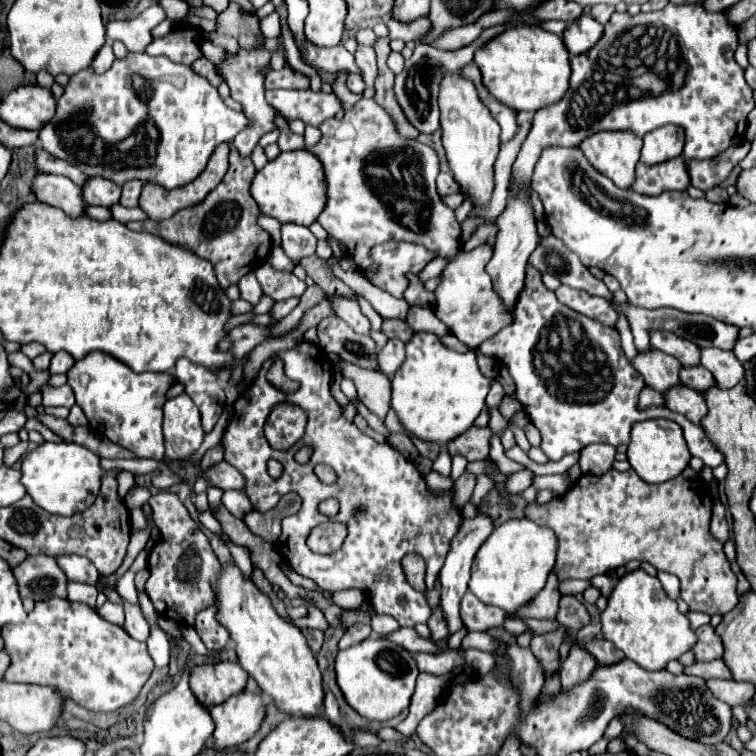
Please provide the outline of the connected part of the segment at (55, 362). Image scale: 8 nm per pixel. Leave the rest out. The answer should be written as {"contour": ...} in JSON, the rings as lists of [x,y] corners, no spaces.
{"contour":[[[57,352],[51,360],[51,374],[65,374],[69,372],[69,368],[73,368],[73,356],[69,356],[69,352]]]}

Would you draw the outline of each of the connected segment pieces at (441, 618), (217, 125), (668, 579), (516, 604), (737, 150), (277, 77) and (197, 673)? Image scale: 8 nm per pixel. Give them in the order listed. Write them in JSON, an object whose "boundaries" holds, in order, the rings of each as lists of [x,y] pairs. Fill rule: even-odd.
{"boundaries":[[[[441,604],[437,606],[437,610],[433,612],[433,616],[427,620],[427,626],[431,628],[431,634],[433,634],[433,642],[437,642],[439,638],[445,638],[449,634],[449,628],[445,624],[445,614],[441,612]]],[[[127,52],[125,58],[117,58],[101,76],[97,76],[97,72],[91,68],[71,76],[63,96],[57,98],[57,112],[53,120],[39,130],[39,144],[53,156],[77,166],[89,178],[101,176],[119,186],[137,178],[143,182],[157,182],[171,190],[195,180],[203,172],[215,146],[233,140],[237,132],[245,128],[249,128],[249,118],[245,112],[225,106],[217,88],[189,64],[173,64],[173,60],[167,56]],[[135,76],[145,80],[141,90],[133,88]]],[[[659,572],[657,578],[661,580],[665,594],[667,594],[671,600],[677,600],[677,598],[679,598],[679,580],[677,580],[673,574],[667,574],[667,572]]],[[[511,518],[495,528],[495,532],[479,548],[473,568],[469,590],[485,604],[499,606],[505,612],[515,612],[527,604],[547,582],[555,566],[557,536],[553,530],[535,524],[527,518]]],[[[745,142],[743,146],[733,146],[733,148],[725,150],[723,154],[719,154],[713,160],[691,160],[691,162],[687,162],[691,184],[703,192],[719,186],[721,182],[727,180],[731,170],[745,158],[747,152],[749,152],[749,144]]],[[[289,68],[271,70],[265,78],[265,90],[275,88],[309,88],[309,78],[299,72],[291,72]]],[[[233,662],[215,666],[195,666],[191,670],[191,692],[205,706],[217,706],[229,696],[237,696],[247,686],[247,672]]]]}

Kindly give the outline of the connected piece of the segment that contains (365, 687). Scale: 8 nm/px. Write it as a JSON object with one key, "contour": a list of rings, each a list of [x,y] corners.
{"contour":[[[367,638],[347,650],[339,650],[335,658],[337,684],[347,700],[347,704],[363,718],[375,722],[385,722],[395,718],[401,710],[409,706],[419,676],[413,654],[403,646],[387,638]]]}

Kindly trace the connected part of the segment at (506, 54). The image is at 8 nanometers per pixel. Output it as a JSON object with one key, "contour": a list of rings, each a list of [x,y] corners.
{"contour":[[[513,28],[475,52],[483,84],[501,104],[521,110],[541,110],[563,98],[569,88],[569,52],[557,34],[541,28]]]}

